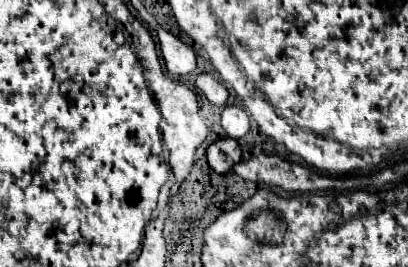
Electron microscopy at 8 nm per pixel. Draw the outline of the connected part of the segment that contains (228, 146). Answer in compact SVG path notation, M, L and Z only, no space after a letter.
M220 138L212 146L208 146L206 158L208 158L208 164L214 172L226 174L226 172L230 172L230 168L234 164L238 164L242 160L242 152L240 152L240 146L236 140Z

